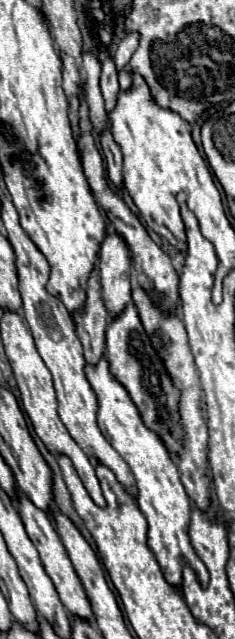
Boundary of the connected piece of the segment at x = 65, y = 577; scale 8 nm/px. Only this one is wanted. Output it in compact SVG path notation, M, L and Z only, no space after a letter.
M20 491L20 509L18 509L18 515L20 515L22 523L24 523L24 529L26 529L28 537L30 537L30 541L32 541L34 547L38 549L40 559L42 559L42 565L44 565L48 577L52 579L52 583L54 583L54 587L56 587L56 591L58 591L60 601L64 603L64 607L66 607L72 615L78 615L78 617L82 617L82 619L92 621L92 609L90 609L88 597L86 597L86 593L84 593L84 589L82 589L82 583L80 583L78 575L76 575L76 571L74 571L74 567L72 567L72 563L70 563L70 559L68 559L68 553L66 553L66 549L64 549L64 545L62 545L62 541L60 541L60 537L58 537L58 533L56 533L56 529L54 529L52 519L48 517L48 513L46 513L44 509L32 505L32 501L28 501L28 497Z

